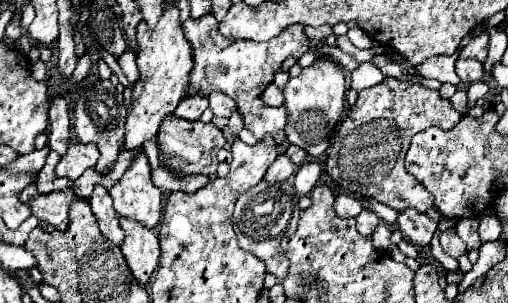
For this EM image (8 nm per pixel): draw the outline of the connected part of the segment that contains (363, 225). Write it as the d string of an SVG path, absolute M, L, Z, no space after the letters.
M365 208L355 220L357 220L357 232L361 236L371 236L379 224L379 216L375 212L371 212L369 208Z

